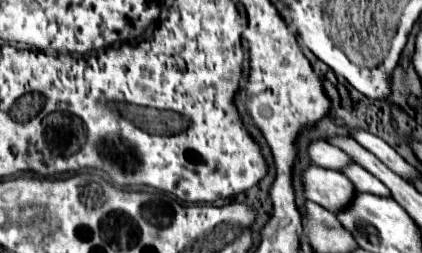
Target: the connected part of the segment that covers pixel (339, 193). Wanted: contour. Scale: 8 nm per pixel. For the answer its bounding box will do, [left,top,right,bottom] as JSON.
[302,165,356,213]

